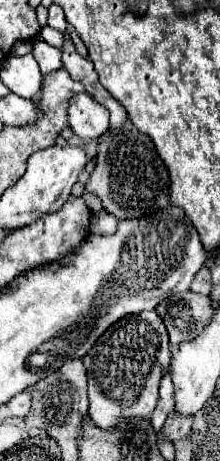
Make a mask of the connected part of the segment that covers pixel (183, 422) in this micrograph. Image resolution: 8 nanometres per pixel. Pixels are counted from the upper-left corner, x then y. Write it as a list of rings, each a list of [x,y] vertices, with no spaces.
[[[171,413],[161,429],[161,435],[169,441],[169,443],[175,443],[177,439],[183,439],[189,435],[191,431],[191,417],[177,417],[177,413]]]

